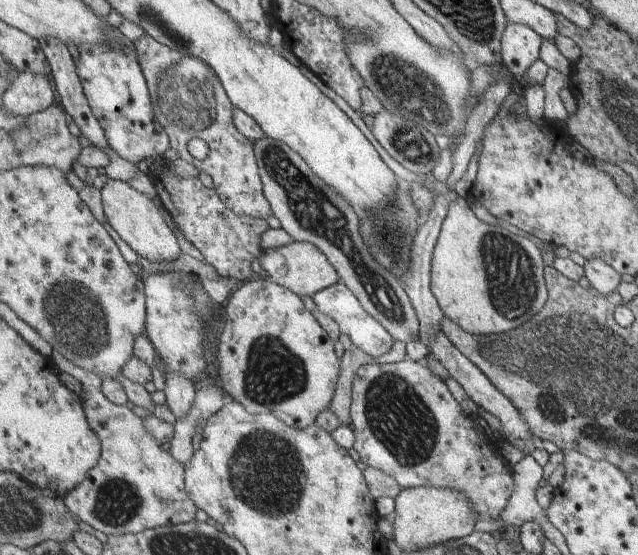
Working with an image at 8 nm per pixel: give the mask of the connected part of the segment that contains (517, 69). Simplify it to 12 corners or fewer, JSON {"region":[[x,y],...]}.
{"region":[[507,24],[502,61],[521,77],[540,59],[543,38],[531,27]]}

